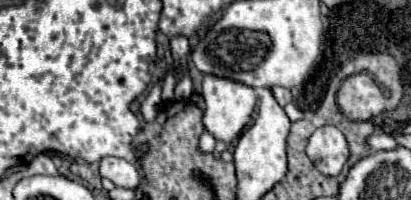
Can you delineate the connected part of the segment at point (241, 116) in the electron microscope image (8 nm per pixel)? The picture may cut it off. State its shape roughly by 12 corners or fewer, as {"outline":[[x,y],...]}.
{"outline":[[203,76],[203,124],[233,142],[251,120],[251,86]]}

